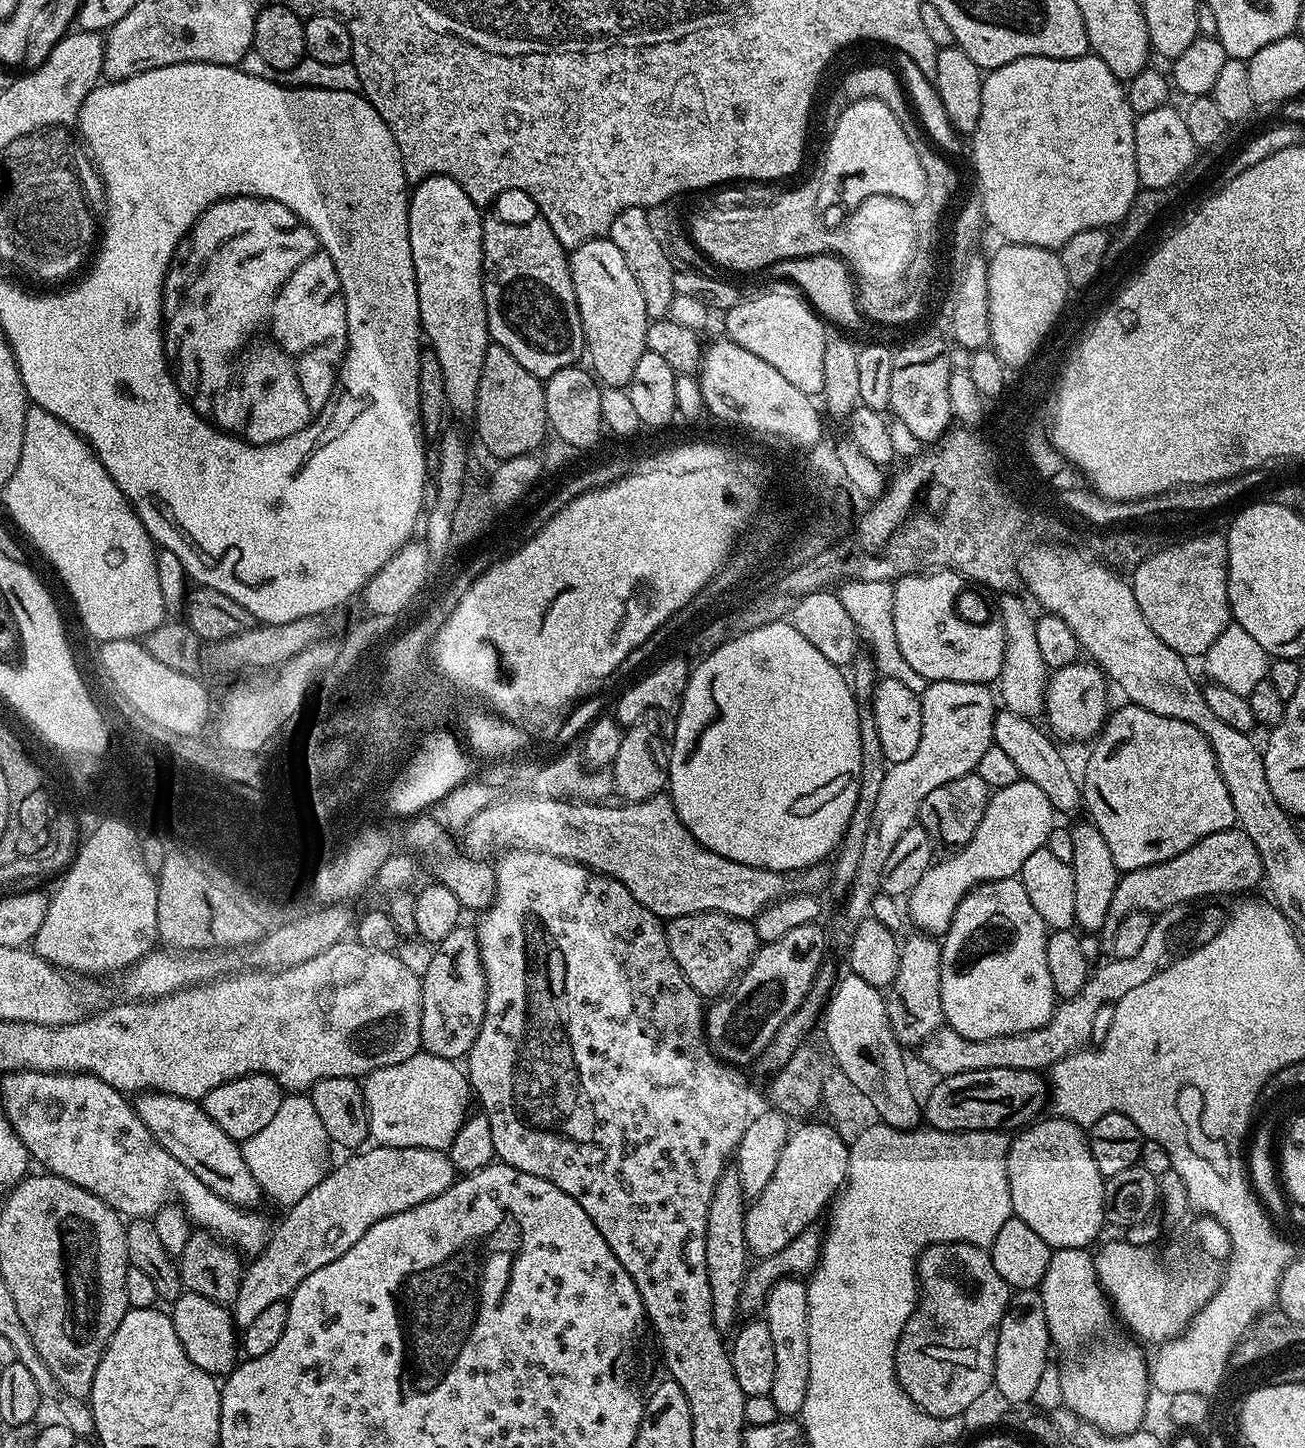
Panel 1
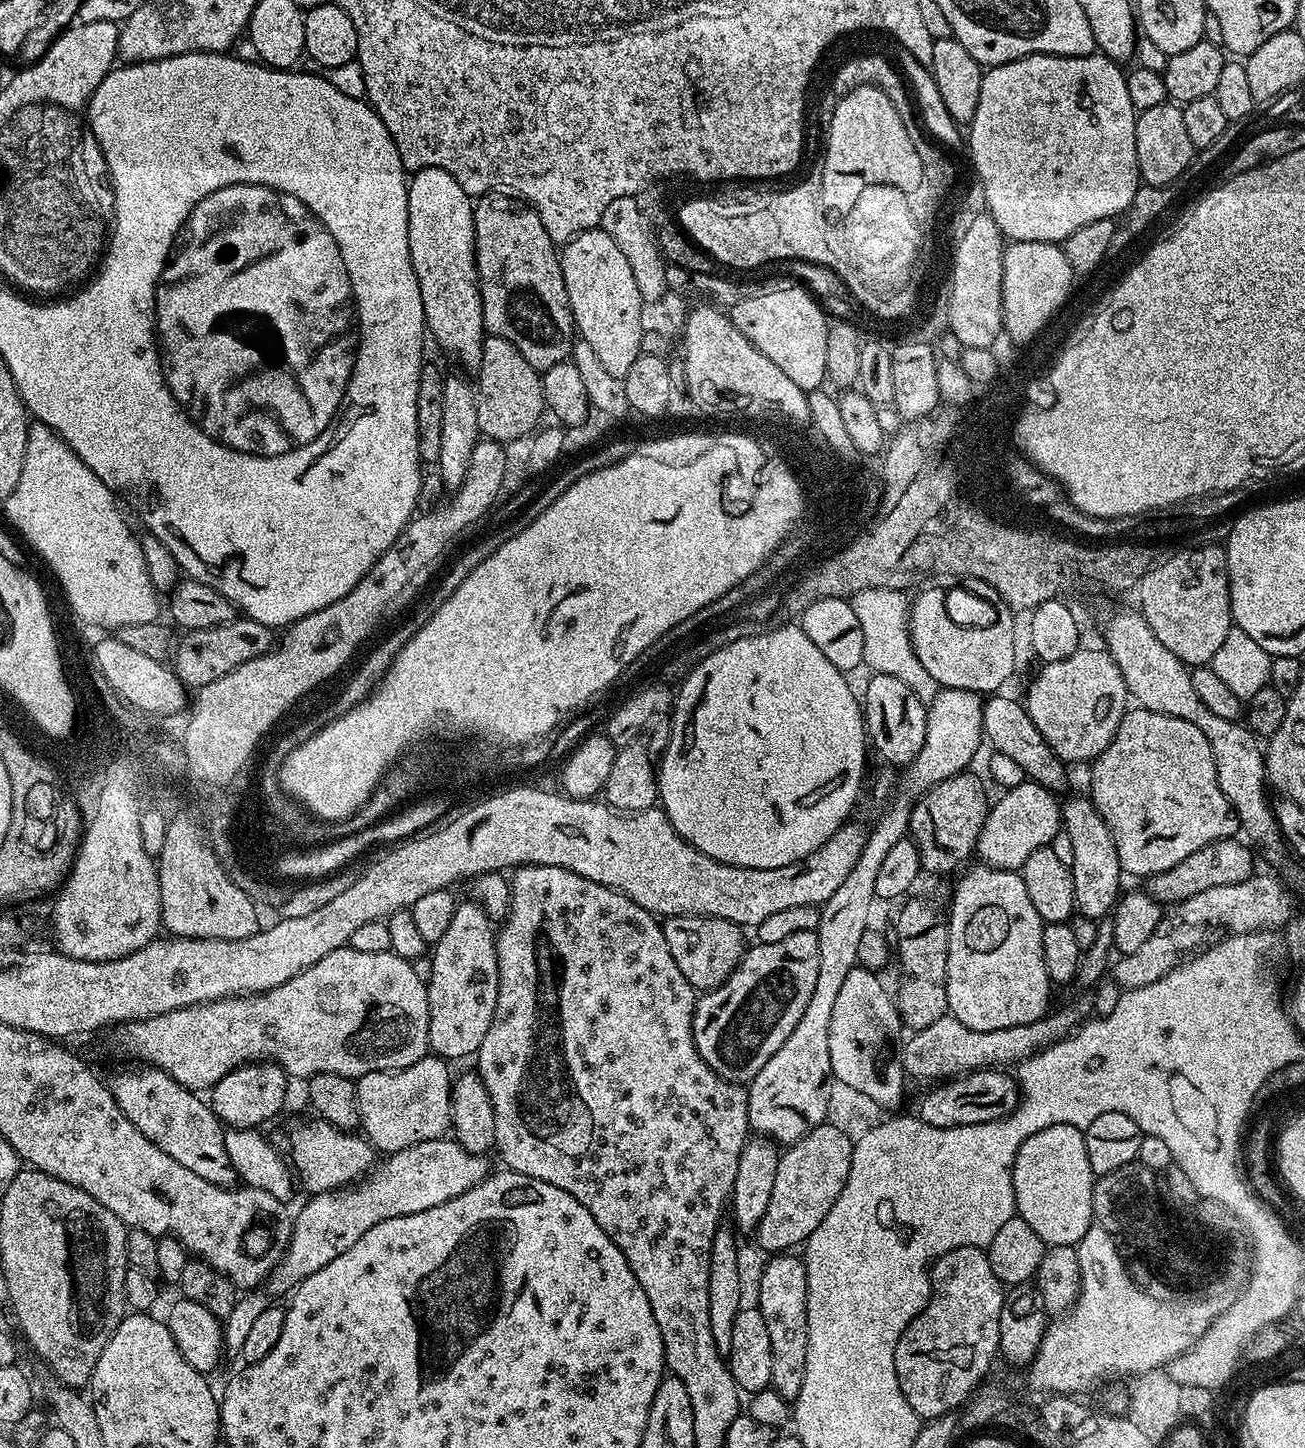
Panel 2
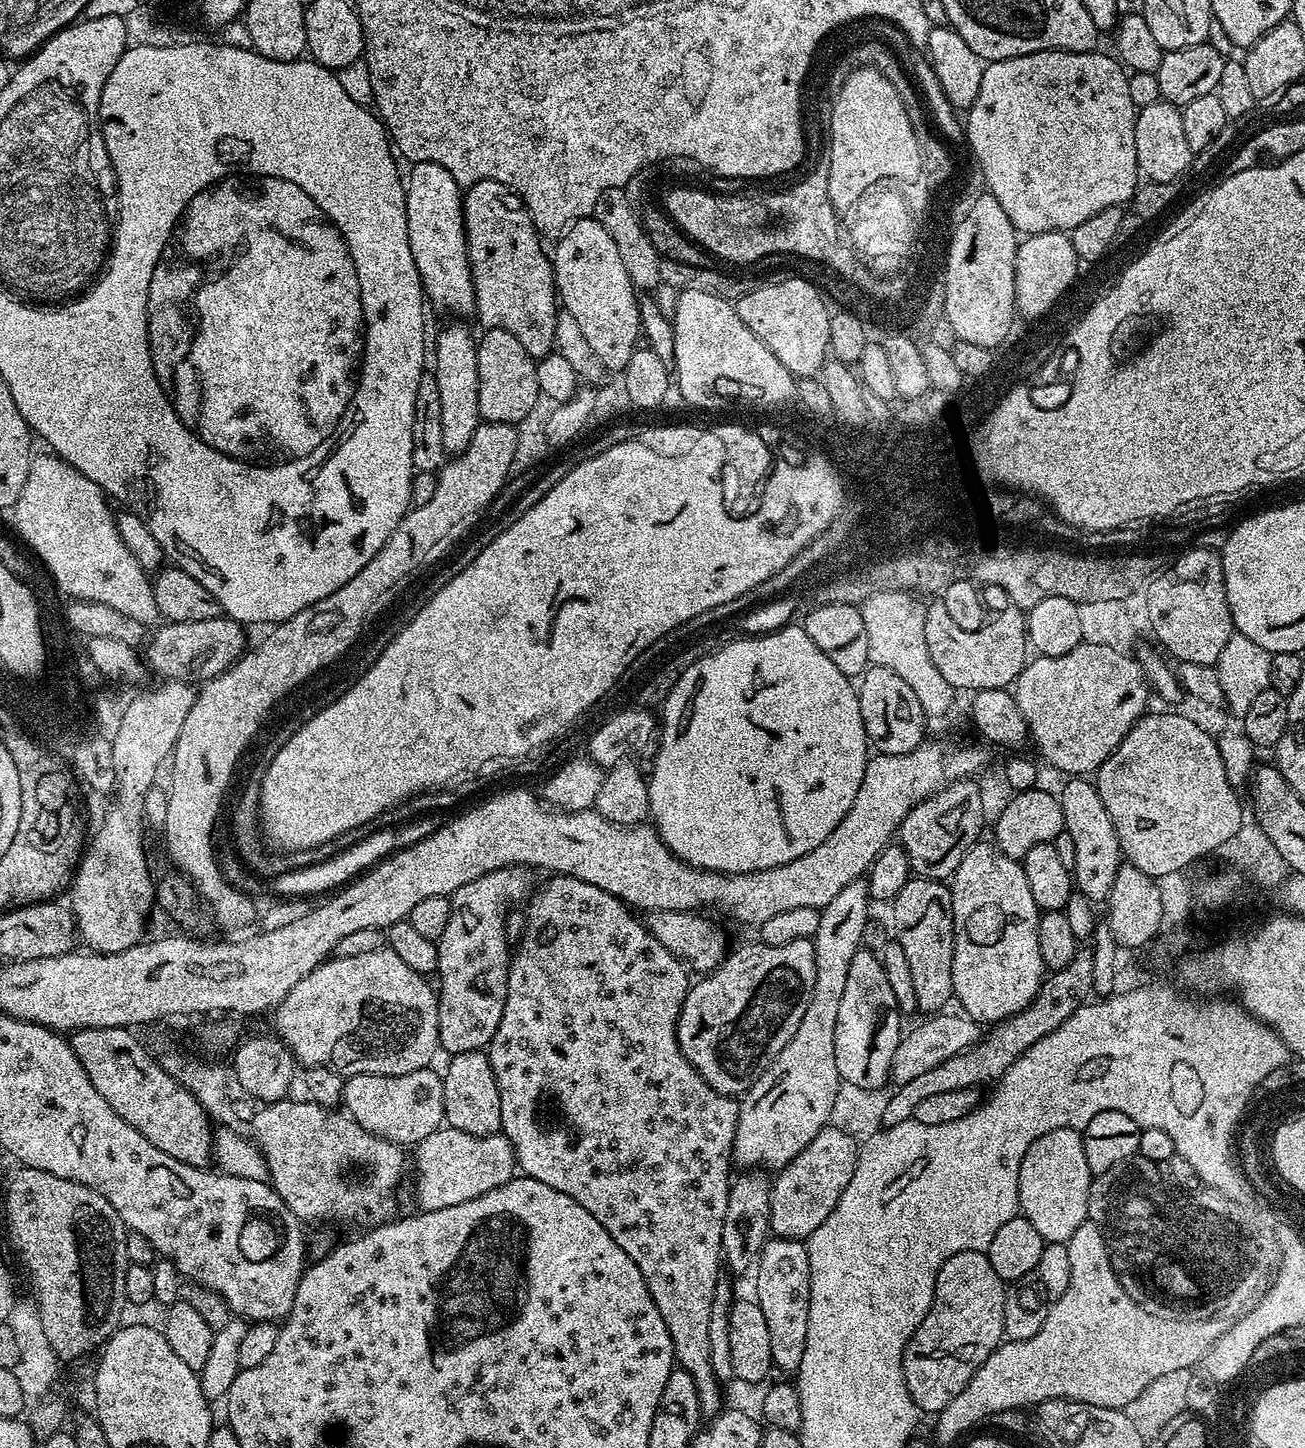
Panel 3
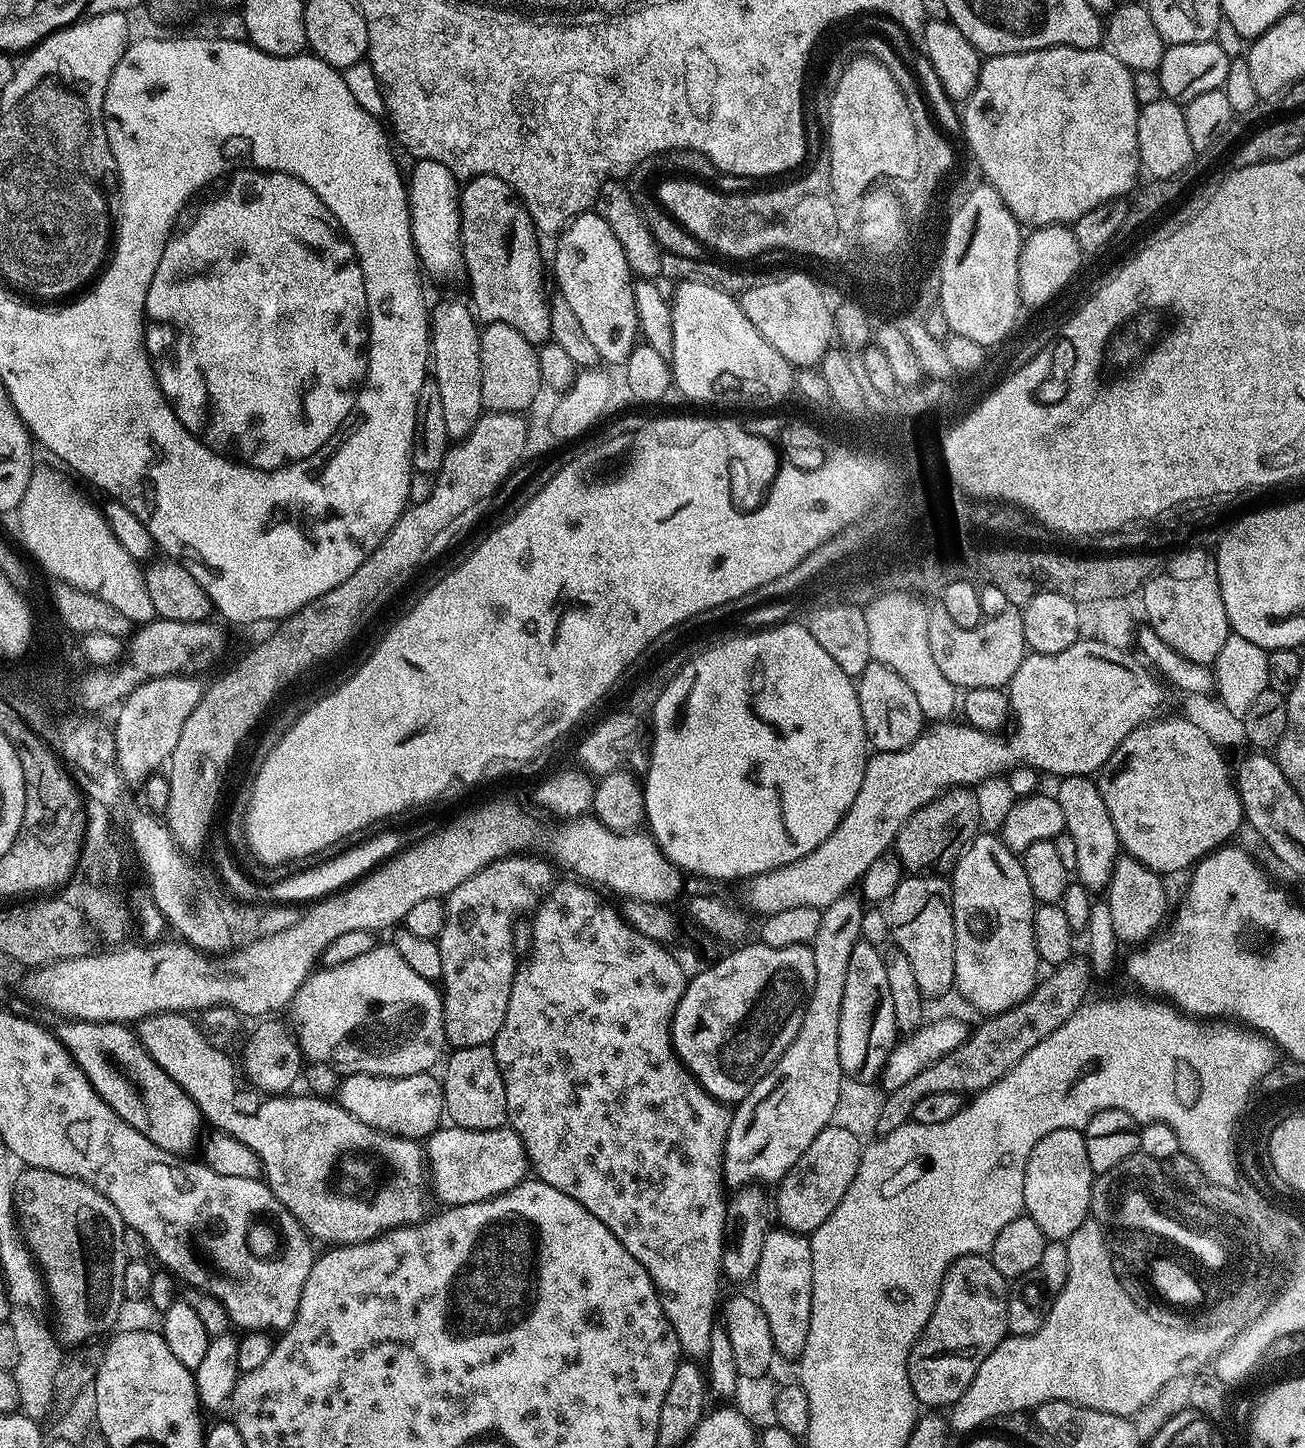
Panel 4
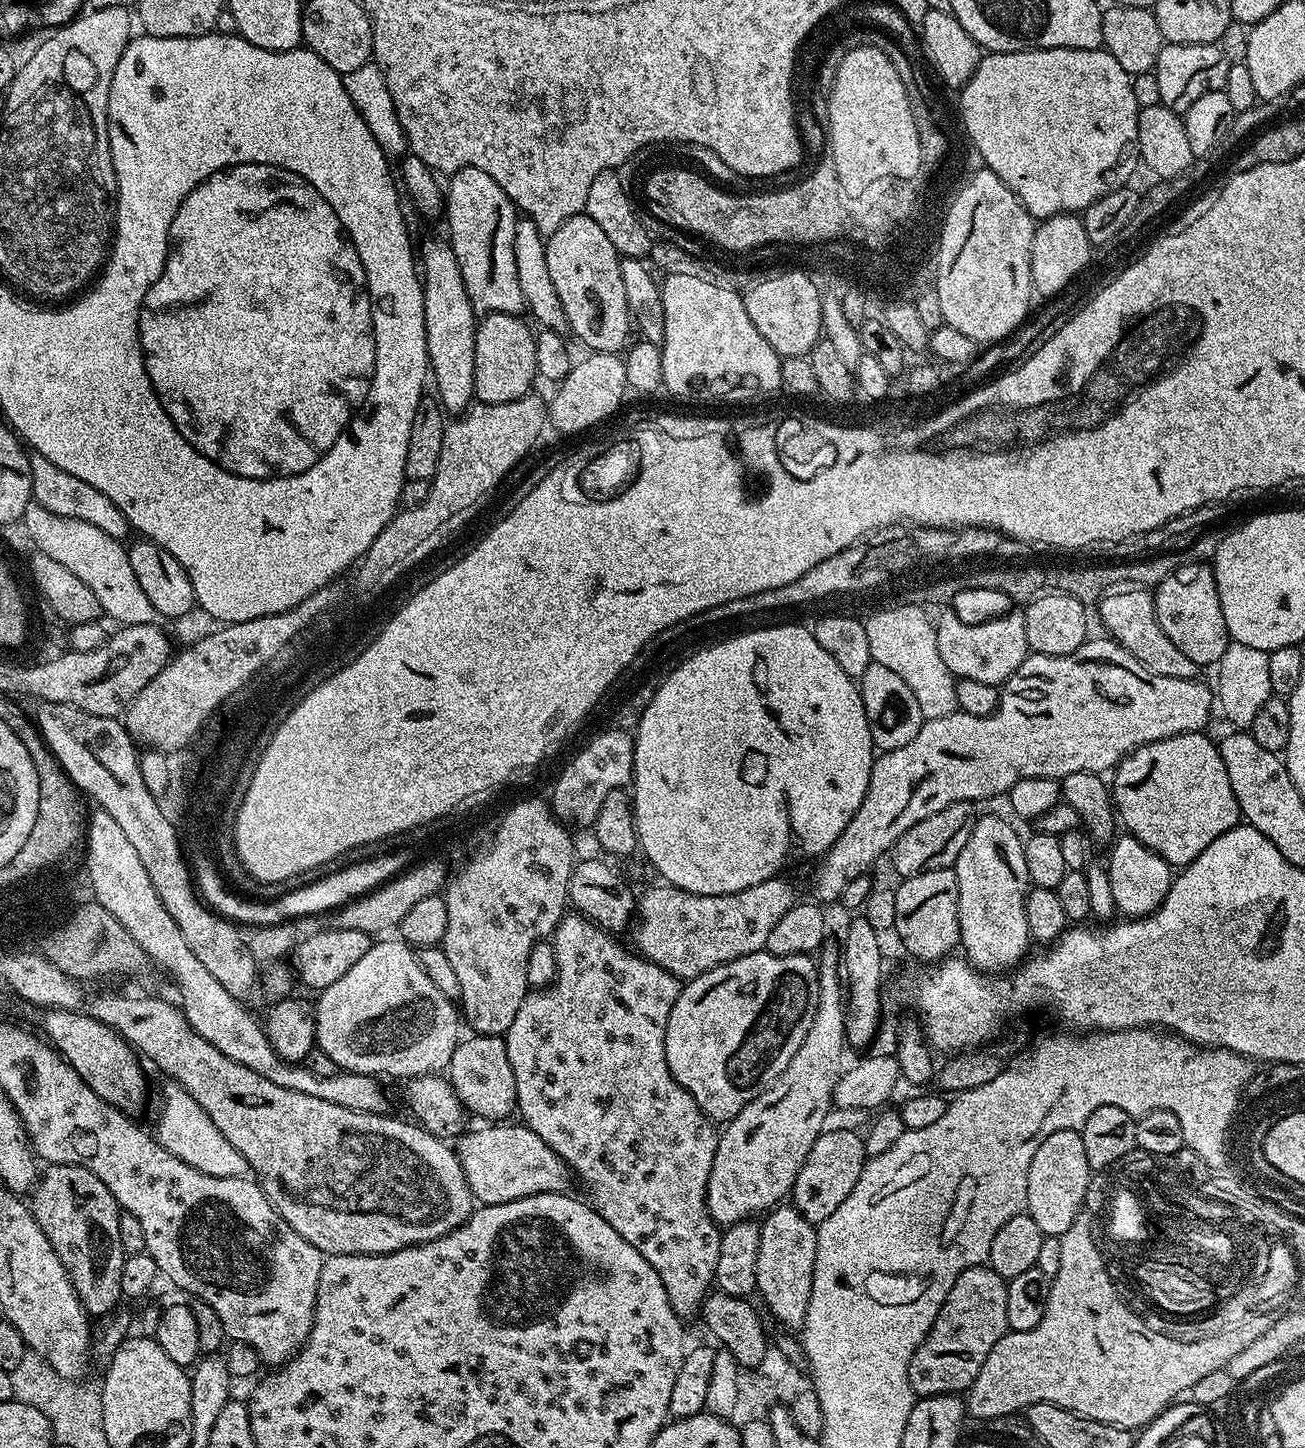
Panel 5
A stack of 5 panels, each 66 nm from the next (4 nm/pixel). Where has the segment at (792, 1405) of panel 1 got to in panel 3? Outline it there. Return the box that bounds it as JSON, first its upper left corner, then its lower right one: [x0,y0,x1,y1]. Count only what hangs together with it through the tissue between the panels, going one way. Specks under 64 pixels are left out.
[754,1238,810,1373]

